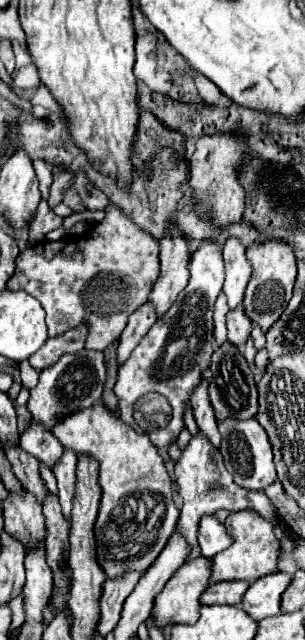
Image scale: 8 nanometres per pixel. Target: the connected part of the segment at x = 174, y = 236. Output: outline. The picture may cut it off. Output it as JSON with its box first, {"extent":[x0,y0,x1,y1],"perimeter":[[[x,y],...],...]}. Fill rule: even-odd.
{"extent":[148,224,188,318],"perimeter":[[[168,224],[170,232],[160,240],[160,276],[148,296],[156,316],[162,318],[174,304],[176,296],[188,284],[188,242],[182,238],[176,224]]]}

